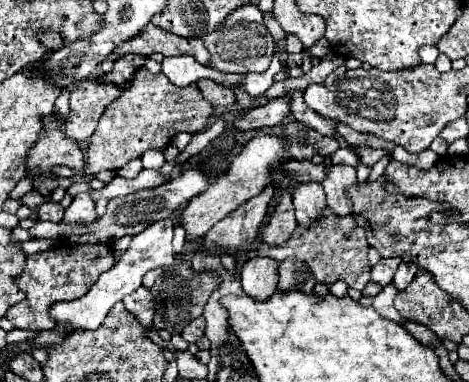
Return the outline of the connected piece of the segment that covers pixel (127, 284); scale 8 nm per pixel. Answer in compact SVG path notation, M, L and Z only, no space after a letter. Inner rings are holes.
M166 218L160 222L150 224L146 230L142 230L140 234L136 234L132 238L132 244L128 246L128 250L118 258L118 262L104 274L100 274L100 278L96 280L96 284L92 286L92 290L88 290L88 294L70 300L70 302L56 302L52 304L50 316L56 320L54 330L50 332L36 332L36 336L32 338L32 342L26 342L32 346L54 346L60 344L64 340L64 336L68 336L70 332L76 330L96 330L100 328L100 324L104 322L106 314L110 312L110 308L120 302L126 294L132 294L136 288L140 288L142 278L148 270L154 268L164 268L170 266L174 262L174 252L172 252L172 230L174 230L174 218Z

